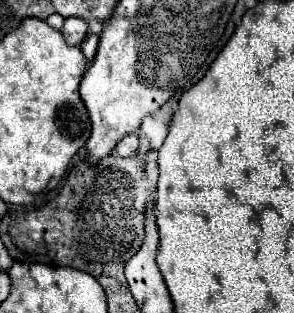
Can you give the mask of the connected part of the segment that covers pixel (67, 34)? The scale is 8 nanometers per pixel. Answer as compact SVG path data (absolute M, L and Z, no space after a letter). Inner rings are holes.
M69 16L69 20L63 22L61 34L67 40L67 44L81 44L85 34L89 32L85 20L77 20L77 16Z

